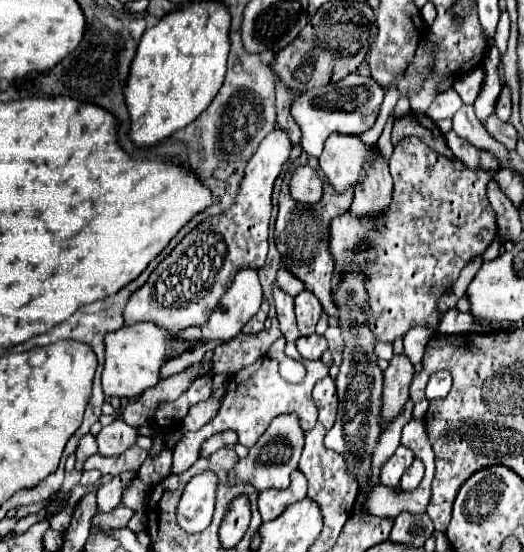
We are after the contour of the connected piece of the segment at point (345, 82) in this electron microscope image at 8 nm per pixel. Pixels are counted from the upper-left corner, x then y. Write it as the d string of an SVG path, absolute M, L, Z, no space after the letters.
M358 71L344 77L338 83L332 83L330 89L314 87L310 91L300 93L294 103L290 105L290 113L294 121L298 123L302 131L302 149L304 153L318 157L322 153L324 141L332 133L346 133L346 135L358 135L362 131L368 131L378 115L378 109L384 99L384 89L378 85L370 75L360 75Z

